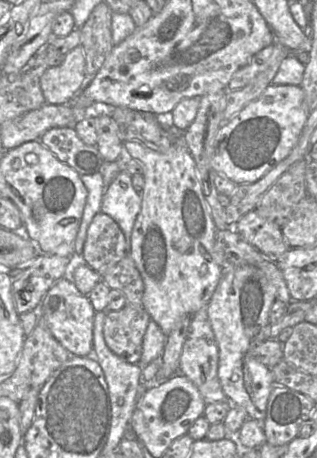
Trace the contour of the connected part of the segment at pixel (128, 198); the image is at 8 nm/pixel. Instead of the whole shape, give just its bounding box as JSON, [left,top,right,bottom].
[101,171,142,254]

